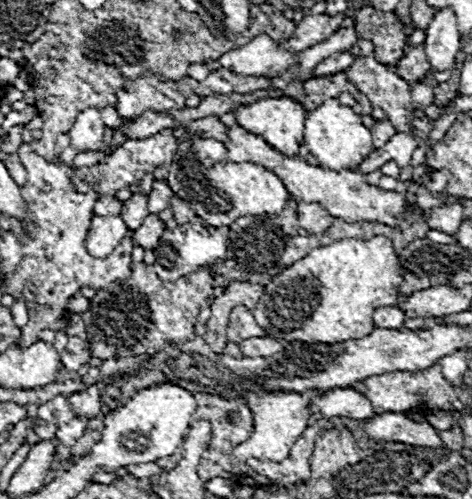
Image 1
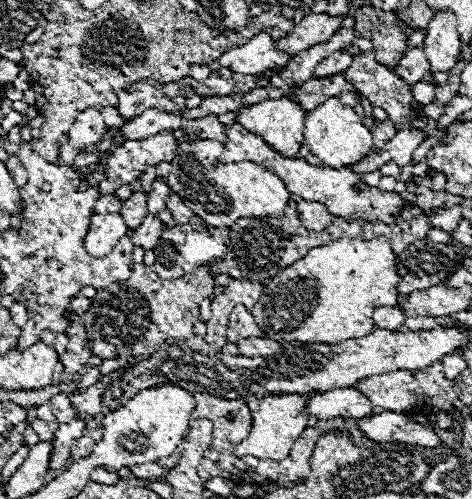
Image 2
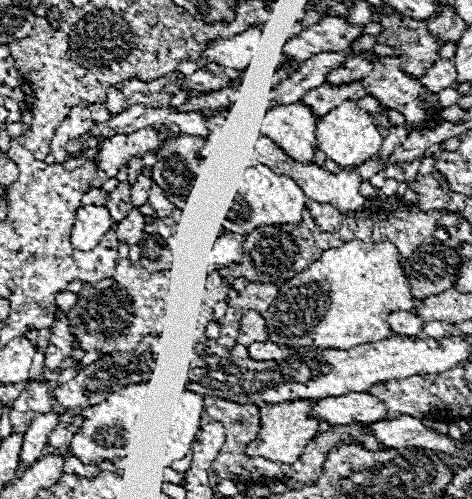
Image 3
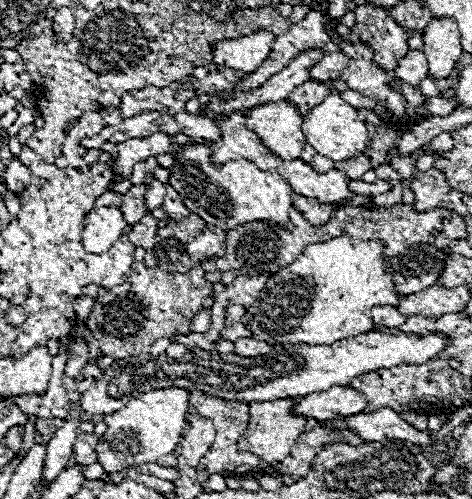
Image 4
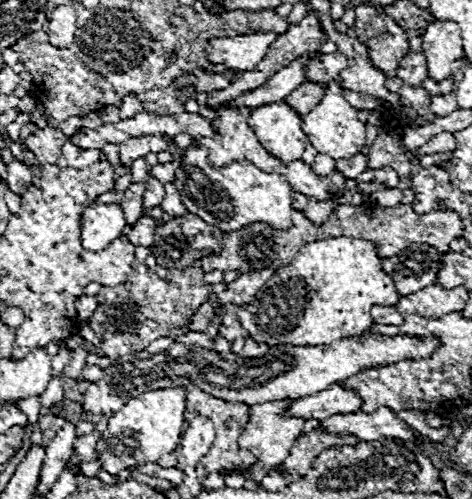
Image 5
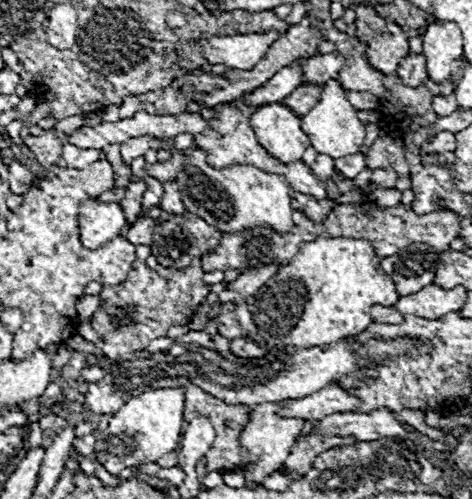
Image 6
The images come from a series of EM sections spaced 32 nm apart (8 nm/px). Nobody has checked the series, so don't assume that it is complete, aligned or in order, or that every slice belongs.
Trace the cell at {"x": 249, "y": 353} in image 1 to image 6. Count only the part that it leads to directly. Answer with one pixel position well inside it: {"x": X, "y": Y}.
{"x": 243, "y": 347}

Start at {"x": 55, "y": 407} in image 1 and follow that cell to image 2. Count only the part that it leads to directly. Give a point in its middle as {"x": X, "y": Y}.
{"x": 59, "y": 410}

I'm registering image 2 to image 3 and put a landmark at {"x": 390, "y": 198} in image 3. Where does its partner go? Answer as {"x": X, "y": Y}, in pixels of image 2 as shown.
{"x": 386, "y": 197}

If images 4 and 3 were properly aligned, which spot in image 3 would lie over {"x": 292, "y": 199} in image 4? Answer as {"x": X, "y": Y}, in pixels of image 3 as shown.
{"x": 307, "y": 204}

